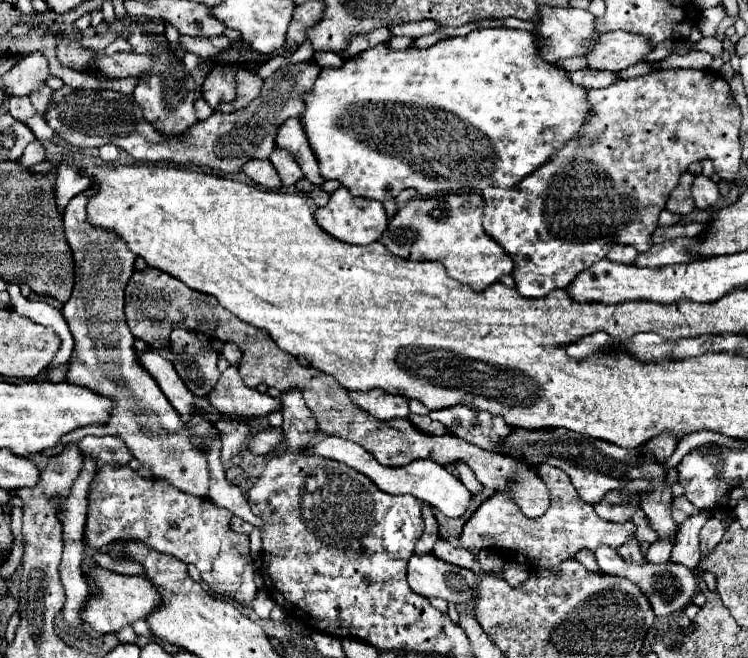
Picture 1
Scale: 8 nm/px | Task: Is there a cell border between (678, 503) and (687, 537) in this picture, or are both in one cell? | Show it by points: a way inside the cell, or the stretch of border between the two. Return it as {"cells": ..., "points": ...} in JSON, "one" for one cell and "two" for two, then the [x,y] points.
{"cells":"two","points":[[677,526],[680,526],[686,520],[686,517],[690,517],[690,515],[694,514],[697,510]]}

